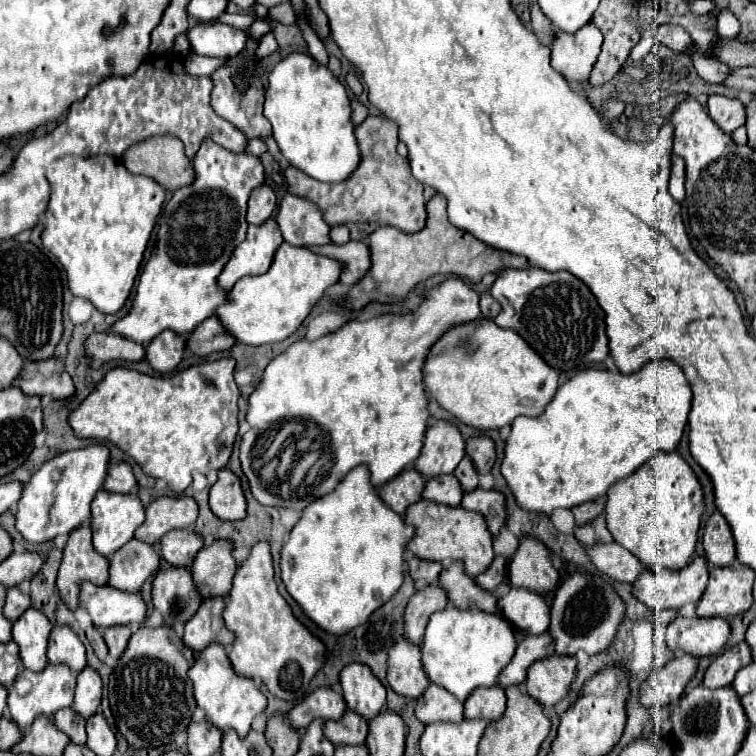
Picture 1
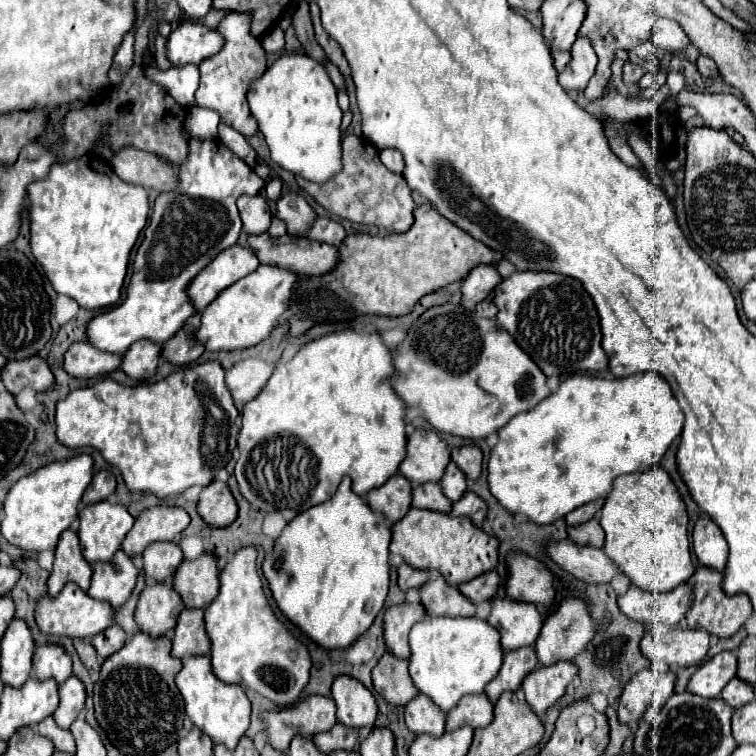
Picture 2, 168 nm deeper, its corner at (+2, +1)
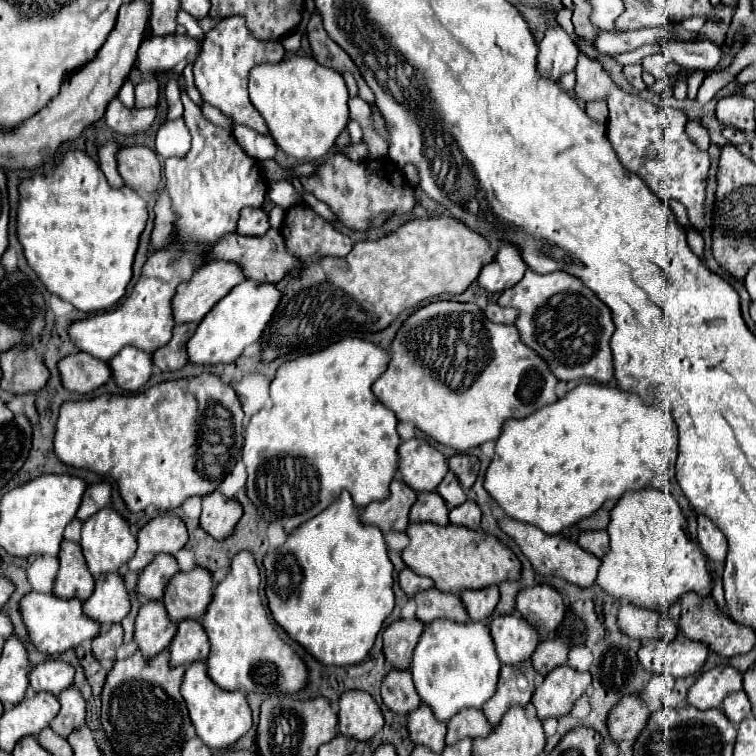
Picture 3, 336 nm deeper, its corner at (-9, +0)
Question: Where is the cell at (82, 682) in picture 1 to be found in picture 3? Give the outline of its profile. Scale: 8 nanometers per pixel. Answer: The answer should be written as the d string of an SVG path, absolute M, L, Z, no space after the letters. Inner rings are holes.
M69 687L59 693L59 705L61 709L51 721L51 729L55 733L61 733L61 737L67 737L73 729L85 725L85 699L77 687Z

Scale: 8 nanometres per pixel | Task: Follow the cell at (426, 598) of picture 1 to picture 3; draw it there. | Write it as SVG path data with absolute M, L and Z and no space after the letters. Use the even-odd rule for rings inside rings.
M417 619L395 621L383 631L383 655L393 669L409 669L411 653L421 637L423 623Z

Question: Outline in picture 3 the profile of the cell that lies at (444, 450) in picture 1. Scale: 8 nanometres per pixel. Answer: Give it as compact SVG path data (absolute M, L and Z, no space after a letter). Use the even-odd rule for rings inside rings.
M409 439L399 445L399 473L413 491L435 491L447 473L447 459L425 439Z

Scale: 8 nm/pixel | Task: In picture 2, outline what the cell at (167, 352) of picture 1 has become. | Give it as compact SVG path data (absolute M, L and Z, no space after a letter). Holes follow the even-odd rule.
M140 340L130 346L124 354L122 370L138 380L148 380L156 374L160 364L160 344L152 344L150 340Z

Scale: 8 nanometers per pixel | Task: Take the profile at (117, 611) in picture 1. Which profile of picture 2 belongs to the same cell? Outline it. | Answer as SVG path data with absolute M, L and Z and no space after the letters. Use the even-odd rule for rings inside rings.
M68 582L66 588L56 596L44 596L42 600L38 600L36 606L36 622L40 626L40 630L44 634L54 634L54 636L70 636L70 638L92 638L96 636L96 632L102 632L104 628L108 628L114 622L114 614L112 608L108 608L108 604L104 604L102 600L92 600L92 596L88 596L82 588L78 588L78 584Z

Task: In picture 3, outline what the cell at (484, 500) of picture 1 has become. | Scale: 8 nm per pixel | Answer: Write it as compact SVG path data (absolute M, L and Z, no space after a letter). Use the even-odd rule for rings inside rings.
M465 501L463 505L449 511L449 523L461 525L467 529L479 529L481 523L481 511L475 501Z

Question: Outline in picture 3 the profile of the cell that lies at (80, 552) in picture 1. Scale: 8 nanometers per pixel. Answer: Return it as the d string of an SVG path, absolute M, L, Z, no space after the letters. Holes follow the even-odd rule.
M63 541L59 551L59 573L53 585L53 595L61 599L85 601L93 593L93 577L85 565L81 547L73 541Z

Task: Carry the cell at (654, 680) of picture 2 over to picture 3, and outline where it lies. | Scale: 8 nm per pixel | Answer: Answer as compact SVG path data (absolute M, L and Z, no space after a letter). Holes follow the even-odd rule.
M641 695L623 697L623 701L619 701L619 705L615 705L607 717L609 737L617 745L623 741L635 741L647 725L647 717L649 711L645 709Z

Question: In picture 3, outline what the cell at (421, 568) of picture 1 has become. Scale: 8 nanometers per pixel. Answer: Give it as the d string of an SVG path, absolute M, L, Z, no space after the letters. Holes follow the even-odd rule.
M403 569L399 573L399 587L405 591L405 595L413 597L419 591L427 591L433 587L433 581L429 577L421 577L417 573L413 573L411 569Z

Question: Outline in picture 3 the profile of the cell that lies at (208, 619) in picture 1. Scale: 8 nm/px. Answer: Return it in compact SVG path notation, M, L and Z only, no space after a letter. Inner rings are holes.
M181 621L177 625L177 633L169 645L171 651L171 667L187 667L195 661L207 661L209 655L209 641L205 631L201 629L199 621Z

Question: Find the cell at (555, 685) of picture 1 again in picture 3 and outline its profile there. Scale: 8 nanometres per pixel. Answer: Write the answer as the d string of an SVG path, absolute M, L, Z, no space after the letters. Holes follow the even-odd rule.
M567 665L553 669L545 681L535 689L531 703L537 709L537 717L563 717L571 711L573 703L591 685L591 673L579 673Z

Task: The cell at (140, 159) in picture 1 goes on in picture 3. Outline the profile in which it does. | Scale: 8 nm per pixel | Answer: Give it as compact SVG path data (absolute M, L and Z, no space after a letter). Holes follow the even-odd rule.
M131 145L117 151L117 169L123 177L125 185L139 191L145 189L149 193L155 193L161 181L161 169L159 159L155 151L143 145Z

